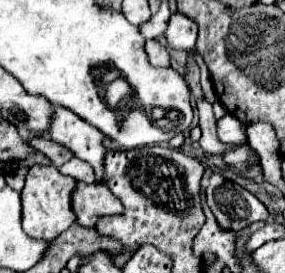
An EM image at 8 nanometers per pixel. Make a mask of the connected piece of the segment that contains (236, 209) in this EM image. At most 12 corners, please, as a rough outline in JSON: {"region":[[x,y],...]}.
{"region":[[228,180],[206,198],[218,224],[232,232],[268,218],[254,194]]}

